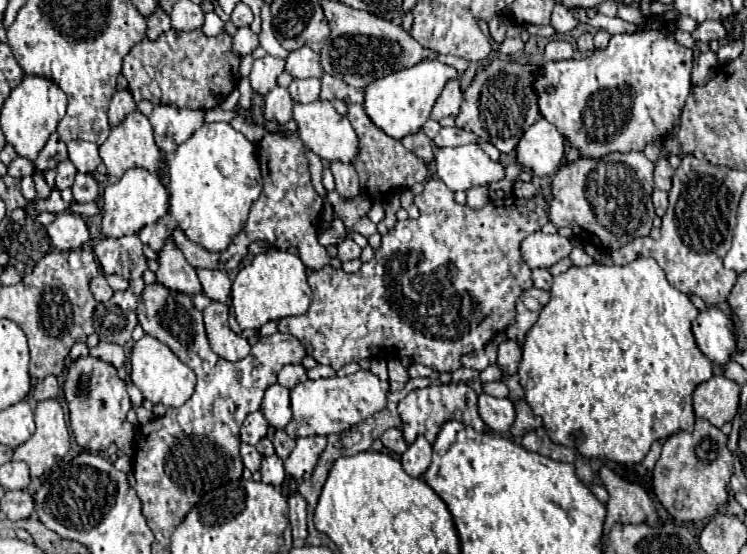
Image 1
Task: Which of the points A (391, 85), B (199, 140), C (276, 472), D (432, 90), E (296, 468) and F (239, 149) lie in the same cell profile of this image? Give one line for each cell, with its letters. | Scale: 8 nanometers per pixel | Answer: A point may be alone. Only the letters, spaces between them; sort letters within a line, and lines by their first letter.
A D
B F
C
E

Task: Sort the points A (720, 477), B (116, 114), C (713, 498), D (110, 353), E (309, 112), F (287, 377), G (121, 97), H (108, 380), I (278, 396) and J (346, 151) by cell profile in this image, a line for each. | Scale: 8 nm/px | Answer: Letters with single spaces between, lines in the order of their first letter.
A C
B G
D
E J
F
H
I

